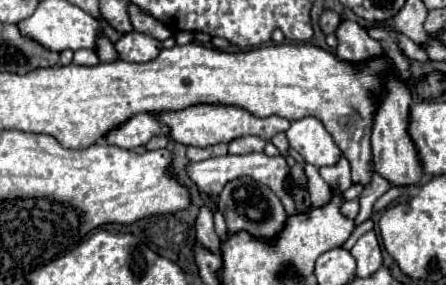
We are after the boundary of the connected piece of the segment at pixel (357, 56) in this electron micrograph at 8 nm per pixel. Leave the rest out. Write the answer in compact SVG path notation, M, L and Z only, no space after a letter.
M342 19L342 23L336 27L336 37L338 37L336 55L344 61L360 63L374 55L384 53L382 45L376 39L372 39L366 33L366 29L352 19Z

